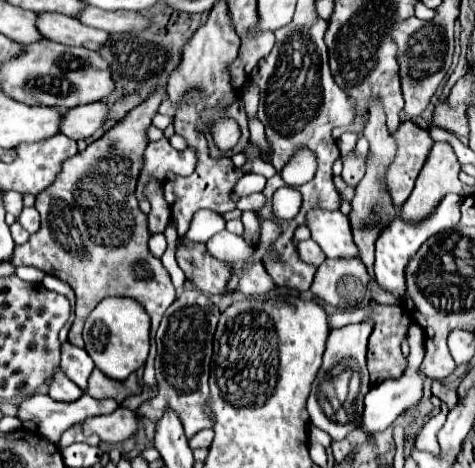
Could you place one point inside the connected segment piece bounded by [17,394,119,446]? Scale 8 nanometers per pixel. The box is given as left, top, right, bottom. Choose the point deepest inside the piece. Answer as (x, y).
(54, 418)

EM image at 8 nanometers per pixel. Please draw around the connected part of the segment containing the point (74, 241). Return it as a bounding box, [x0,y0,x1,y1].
[11,90,175,384]

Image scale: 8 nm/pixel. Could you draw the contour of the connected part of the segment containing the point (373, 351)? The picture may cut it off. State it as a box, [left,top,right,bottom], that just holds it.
[367,304,411,382]

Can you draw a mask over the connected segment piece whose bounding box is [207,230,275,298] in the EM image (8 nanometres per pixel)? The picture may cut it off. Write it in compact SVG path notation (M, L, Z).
M223 230L207 242L207 250L213 258L217 258L233 268L233 276L239 278L237 290L241 294L257 298L275 288L273 280L265 272L263 264L253 262L255 248L251 248L241 236Z

